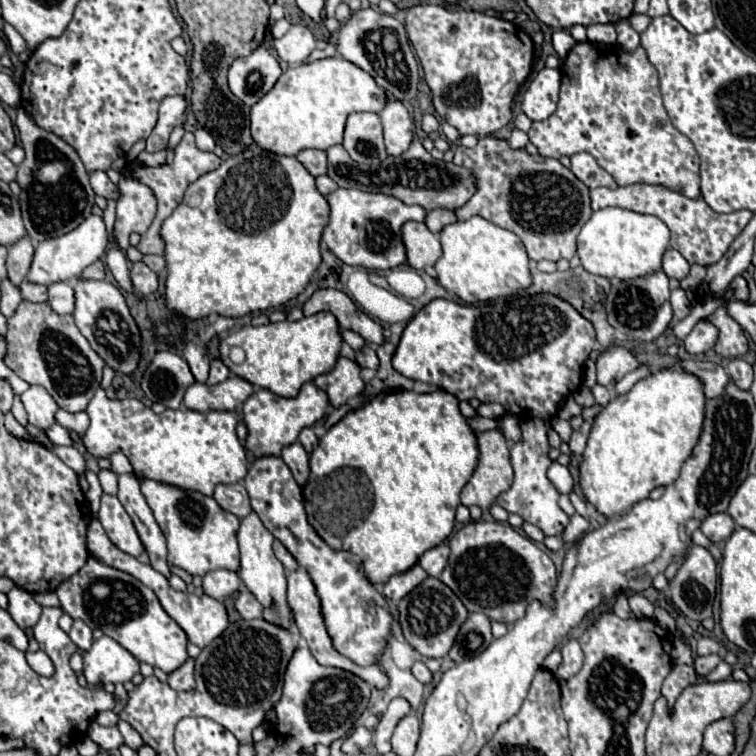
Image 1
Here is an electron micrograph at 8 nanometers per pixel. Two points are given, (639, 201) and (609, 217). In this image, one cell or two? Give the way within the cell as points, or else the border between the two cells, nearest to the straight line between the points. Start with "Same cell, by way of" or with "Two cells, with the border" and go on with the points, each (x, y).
Two cells, with the border (593, 211), (607, 207), (618, 207), (656, 216), (670, 229), (669, 248)

